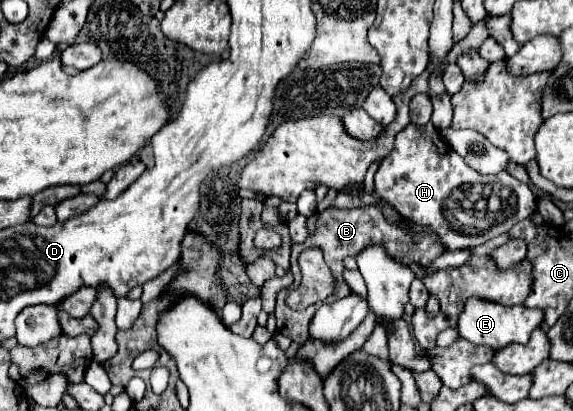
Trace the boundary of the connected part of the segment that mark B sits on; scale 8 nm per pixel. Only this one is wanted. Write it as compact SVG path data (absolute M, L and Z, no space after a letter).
M379 205L365 207L365 209L345 209L345 211L325 209L319 215L319 219L317 219L317 231L315 231L315 235L307 237L307 241L301 243L301 245L293 245L291 271L295 275L295 285L299 283L299 255L301 255L301 251L305 251L309 247L319 247L323 251L323 255L325 255L325 263L329 265L333 277L337 279L337 291L331 297L333 299L347 297L347 293L351 289L349 289L349 285L343 279L343 269L345 269L343 261L347 257L357 257L363 249L367 249L371 245L383 247L389 257L397 259L403 265L419 263L423 269L427 269L435 257L439 257L439 255L445 253L443 243L431 233L431 229L423 229L421 225L409 223L409 221L405 221L405 217L399 217L399 223L393 223L393 221L389 221L383 215L383 209Z

